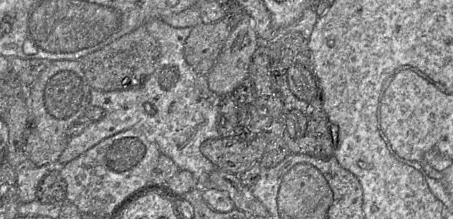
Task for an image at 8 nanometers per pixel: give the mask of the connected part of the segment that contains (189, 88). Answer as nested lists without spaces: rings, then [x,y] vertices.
[[[161,18],[145,23],[147,31],[160,47],[156,69],[139,86],[114,91],[90,89],[90,105],[103,109],[103,116],[93,121],[82,133],[70,137],[58,159],[58,166],[26,164],[17,170],[17,199],[20,203],[36,200],[37,188],[51,167],[61,167],[77,158],[105,138],[127,129],[143,133],[155,142],[161,154],[170,157],[180,170],[191,172],[197,187],[208,187],[215,165],[201,152],[201,145],[208,139],[219,138],[218,113],[222,97],[208,85],[207,75],[196,72],[186,61],[184,44],[192,27],[173,27]]]

